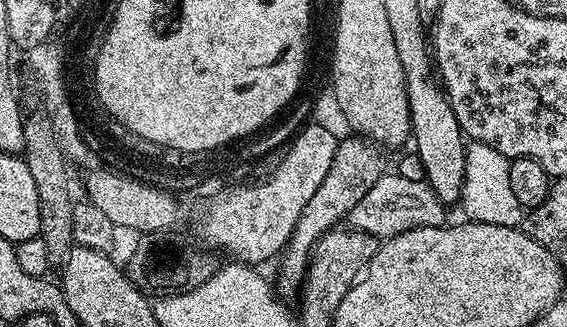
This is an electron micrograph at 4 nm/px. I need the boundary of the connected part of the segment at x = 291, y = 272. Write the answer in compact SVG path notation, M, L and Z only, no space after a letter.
M348 135L348 138L344 137L339 142L332 168L324 177L320 188L316 189L315 196L308 201L308 205L304 205L304 213L300 213L300 219L296 221L296 227L292 229L292 235L281 252L282 268L278 271L276 287L283 296L290 295L293 291L295 294L301 288L306 268L310 265L310 256L314 253L314 244L320 241L320 237L324 237L324 233L335 230L341 224L338 222L341 219L343 222L350 211L360 205L364 194L386 173L381 151L383 150L375 142L359 135Z

